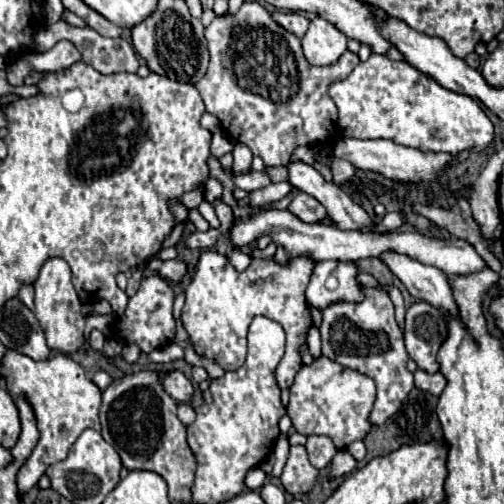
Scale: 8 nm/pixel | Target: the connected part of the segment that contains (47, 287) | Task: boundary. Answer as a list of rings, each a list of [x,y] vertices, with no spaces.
[[[53,257],[49,261],[45,261],[45,265],[41,267],[41,273],[37,277],[37,281],[33,283],[35,287],[35,315],[41,323],[41,329],[45,331],[47,337],[47,345],[57,351],[57,353],[65,353],[65,355],[73,355],[77,353],[83,343],[85,343],[85,319],[79,313],[79,297],[71,285],[71,269],[69,265],[59,259]]]

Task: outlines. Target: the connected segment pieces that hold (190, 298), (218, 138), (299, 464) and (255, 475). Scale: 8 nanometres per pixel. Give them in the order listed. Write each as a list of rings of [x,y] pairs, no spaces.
[[[213,249],[201,253],[193,279],[187,287],[187,301],[183,307],[183,325],[195,343],[195,351],[221,365],[225,371],[233,371],[245,361],[245,335],[255,315],[265,315],[271,321],[281,323],[287,335],[285,355],[275,371],[277,385],[281,389],[291,387],[297,371],[301,369],[299,345],[305,341],[311,327],[311,315],[305,301],[305,287],[309,283],[315,261],[311,257],[291,259],[291,267],[277,267],[275,261],[253,259],[251,265],[239,273],[225,255]]]
[[[213,133],[213,143],[211,143],[211,155],[221,157],[229,153],[234,148],[235,143],[225,135],[225,133]]]
[[[303,445],[291,447],[289,459],[283,467],[283,475],[281,475],[281,483],[285,487],[287,493],[291,493],[293,497],[301,497],[307,495],[309,491],[315,489],[319,479],[319,471],[309,463],[307,459],[307,451]]]
[[[259,467],[251,469],[251,471],[245,475],[245,485],[247,485],[247,489],[251,489],[251,491],[261,489],[263,481],[265,481],[265,473],[263,473]]]

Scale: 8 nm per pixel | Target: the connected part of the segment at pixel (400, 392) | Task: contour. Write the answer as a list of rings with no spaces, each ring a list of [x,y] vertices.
[[[363,285],[363,295],[365,299],[359,303],[331,303],[325,307],[321,311],[323,323],[319,331],[323,339],[323,355],[373,377],[377,385],[377,399],[371,411],[371,423],[383,425],[393,413],[397,413],[413,389],[413,373],[405,367],[409,355],[403,343],[403,329],[395,321],[395,305],[387,291],[383,287]]]

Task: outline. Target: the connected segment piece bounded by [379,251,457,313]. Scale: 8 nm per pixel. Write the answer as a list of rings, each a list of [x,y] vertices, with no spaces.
[[[385,251],[385,255],[379,255],[379,261],[383,261],[399,277],[399,281],[413,297],[423,299],[443,311],[457,311],[447,275],[441,269],[417,263],[417,259],[409,259],[407,255],[393,255],[393,251]]]

